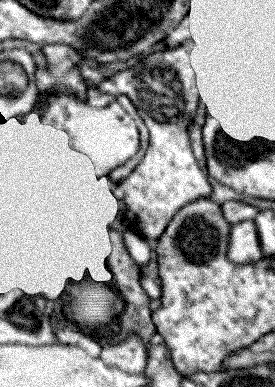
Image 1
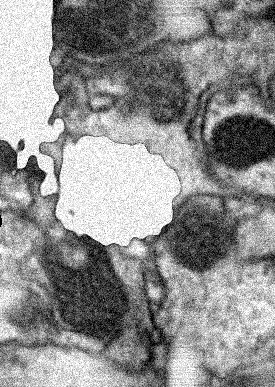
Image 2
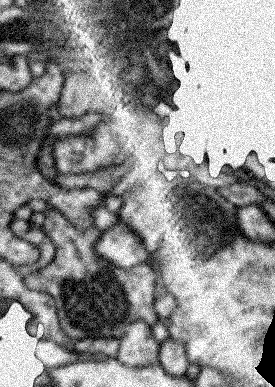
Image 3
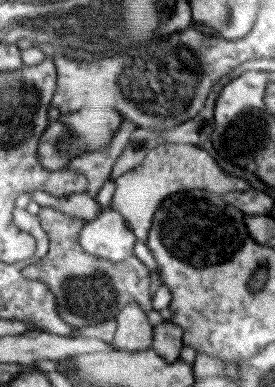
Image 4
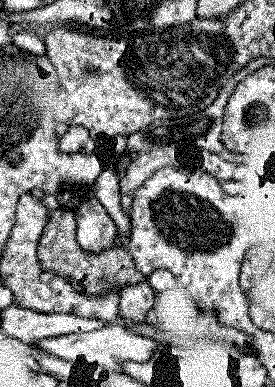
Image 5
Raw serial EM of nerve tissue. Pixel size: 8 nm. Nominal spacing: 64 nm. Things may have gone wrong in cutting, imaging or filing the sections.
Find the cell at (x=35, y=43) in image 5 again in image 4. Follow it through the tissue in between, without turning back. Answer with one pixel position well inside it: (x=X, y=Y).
(x=33, y=56)

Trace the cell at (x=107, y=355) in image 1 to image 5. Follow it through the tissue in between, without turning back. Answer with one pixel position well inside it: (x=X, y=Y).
(x=136, y=302)

